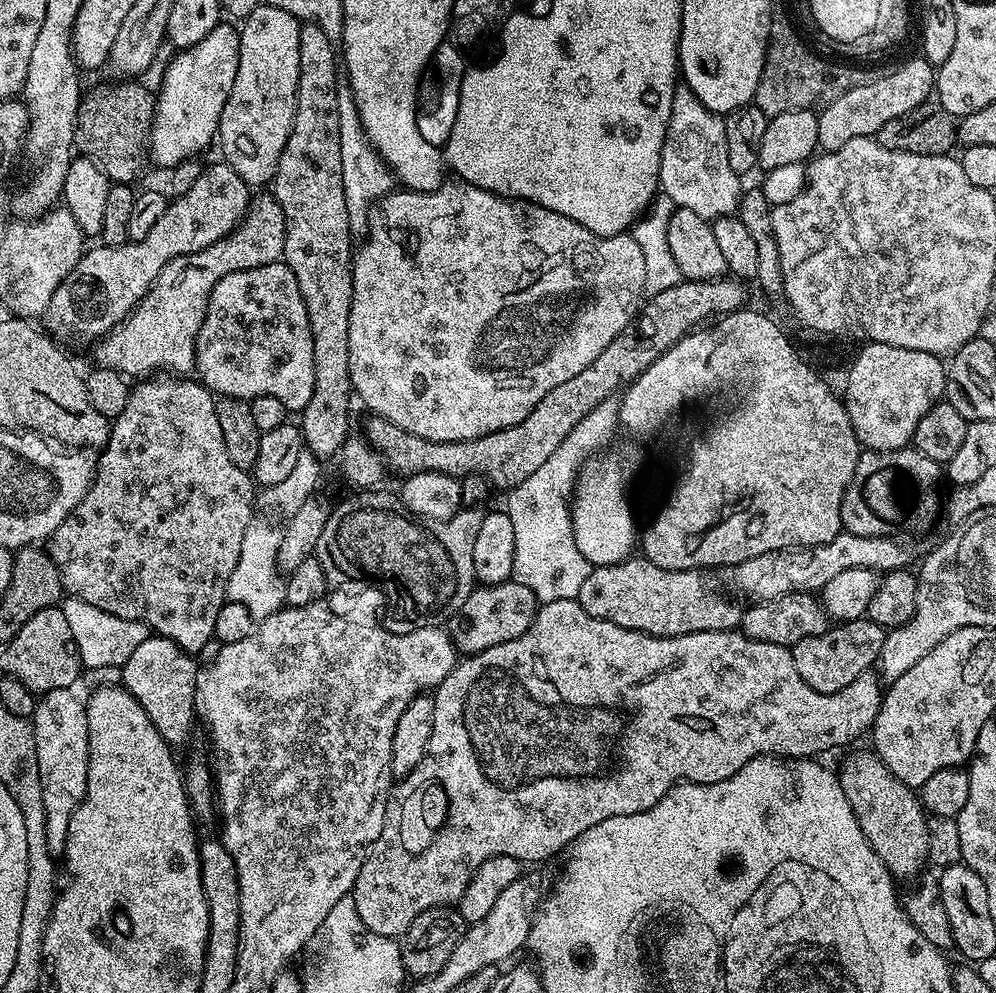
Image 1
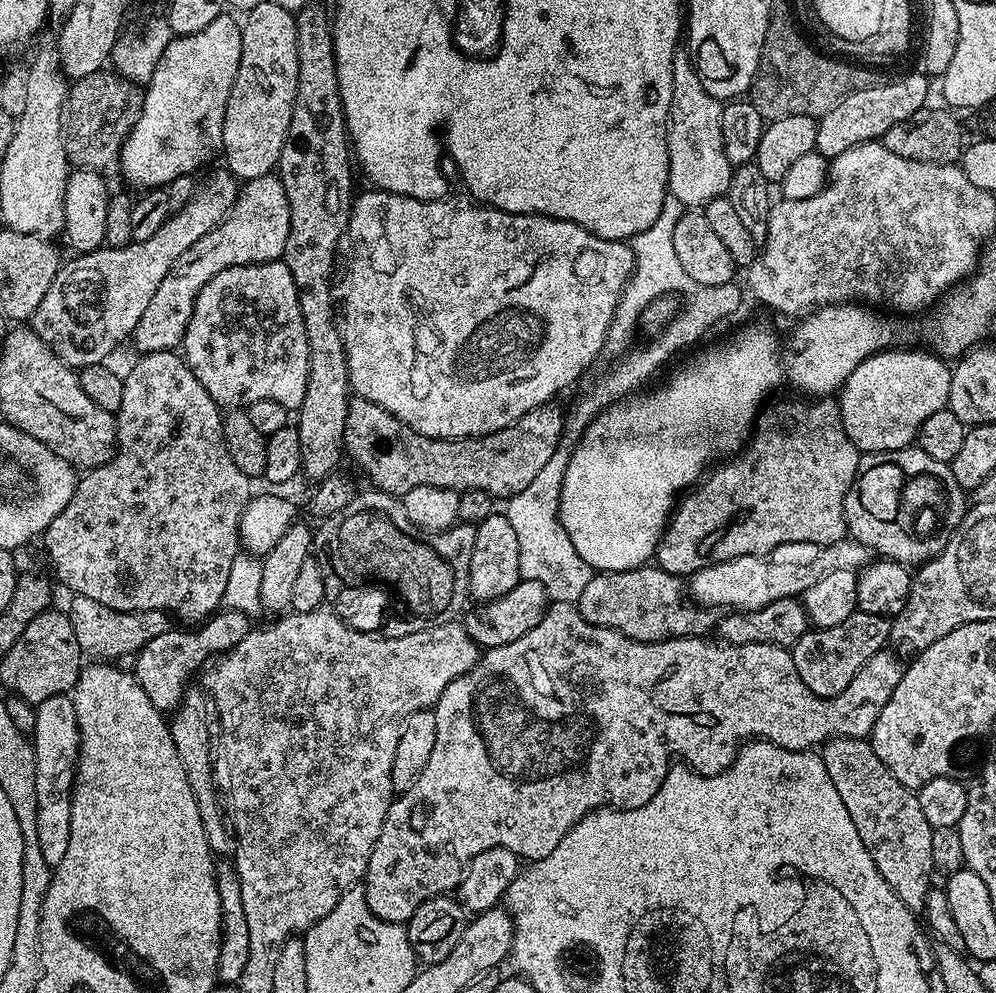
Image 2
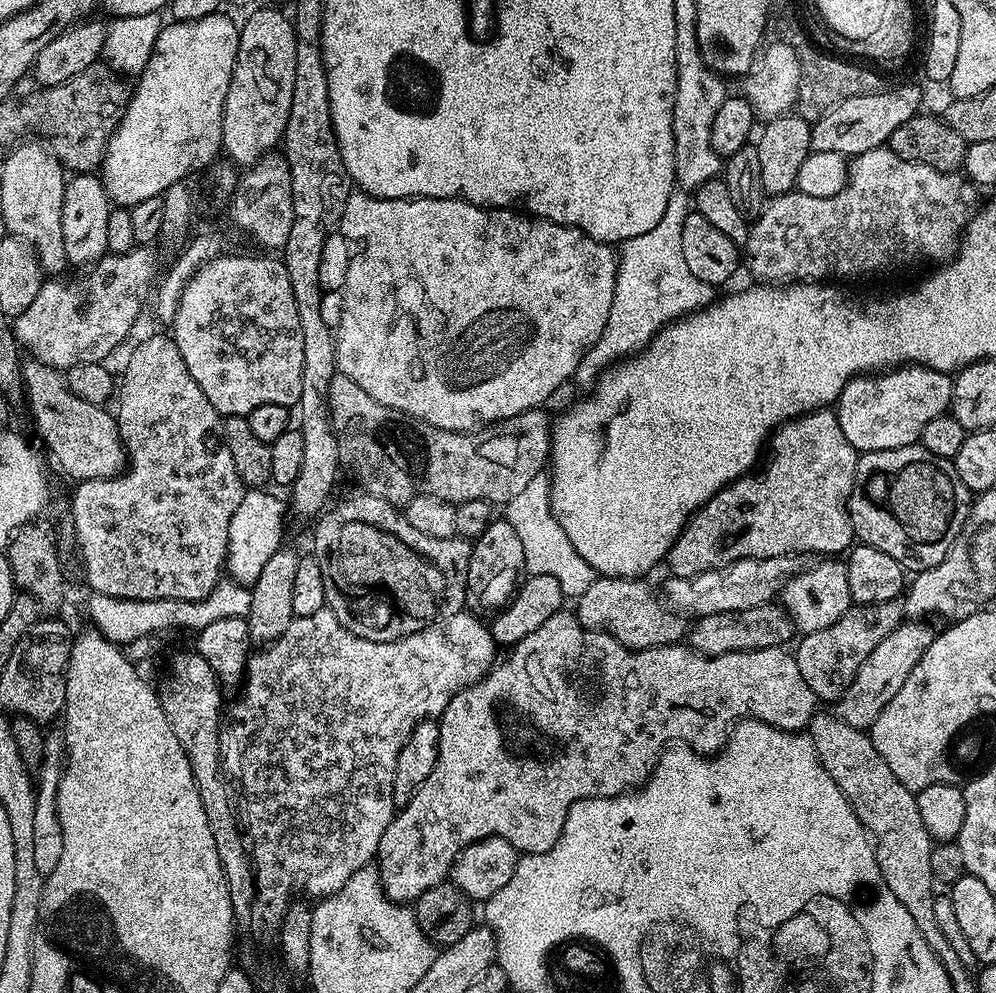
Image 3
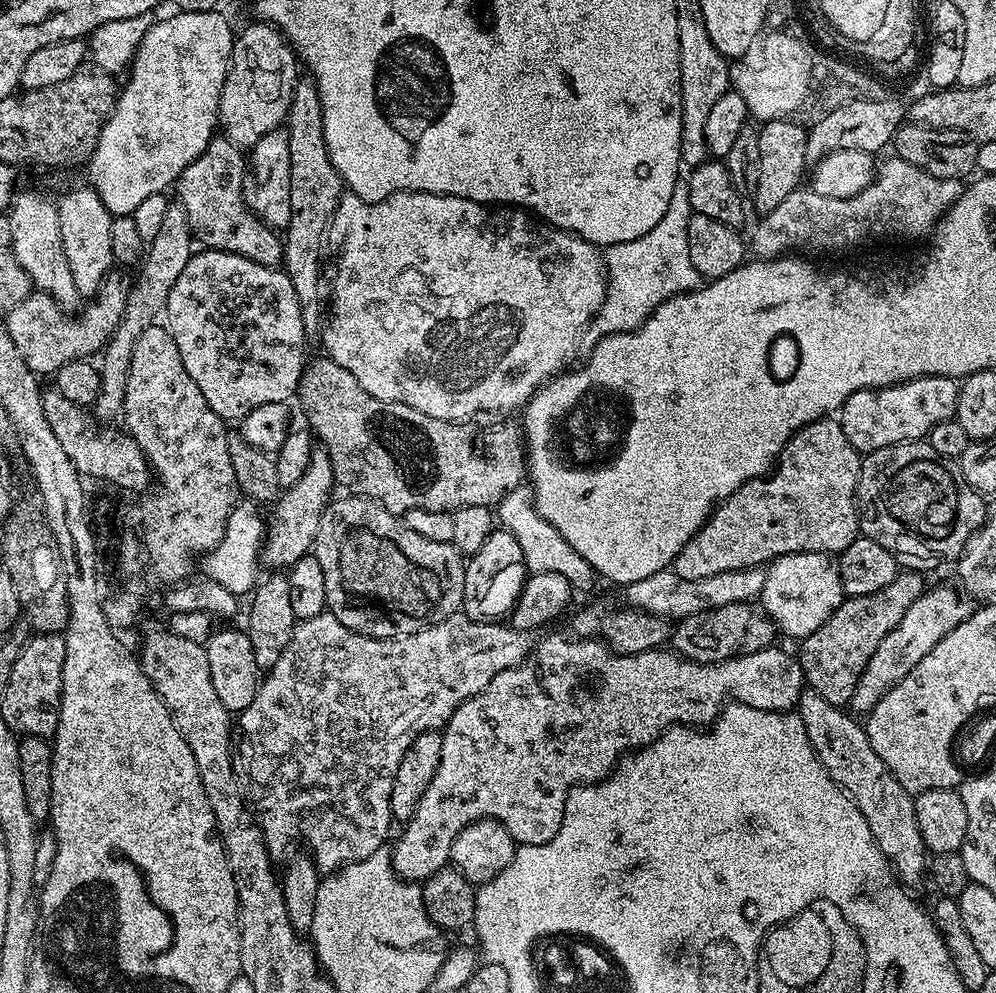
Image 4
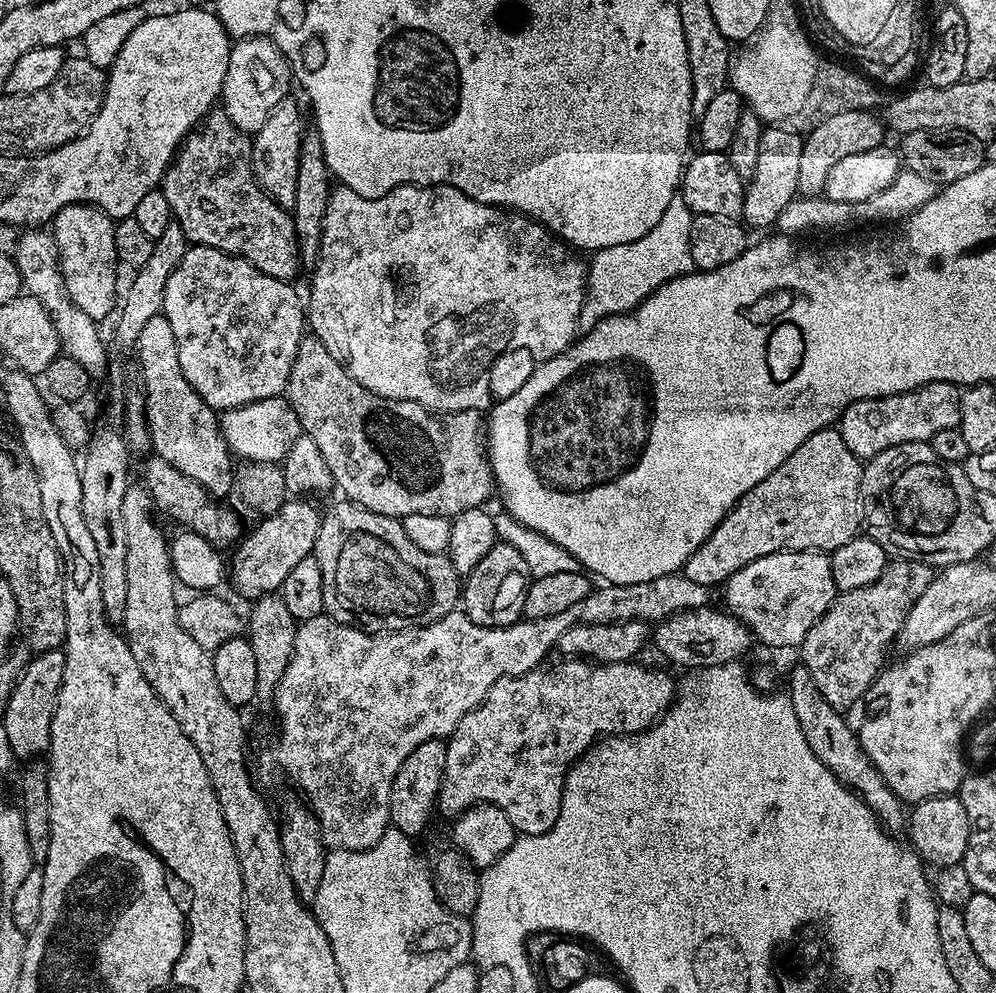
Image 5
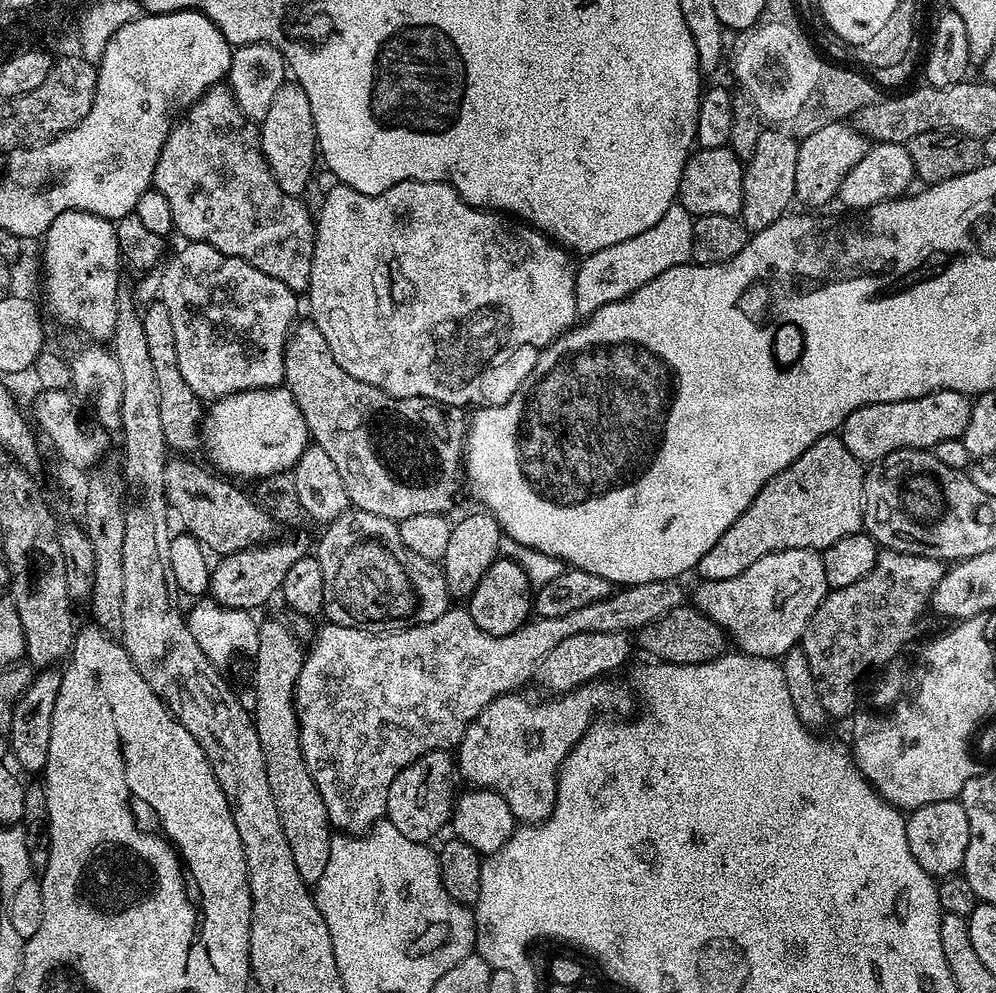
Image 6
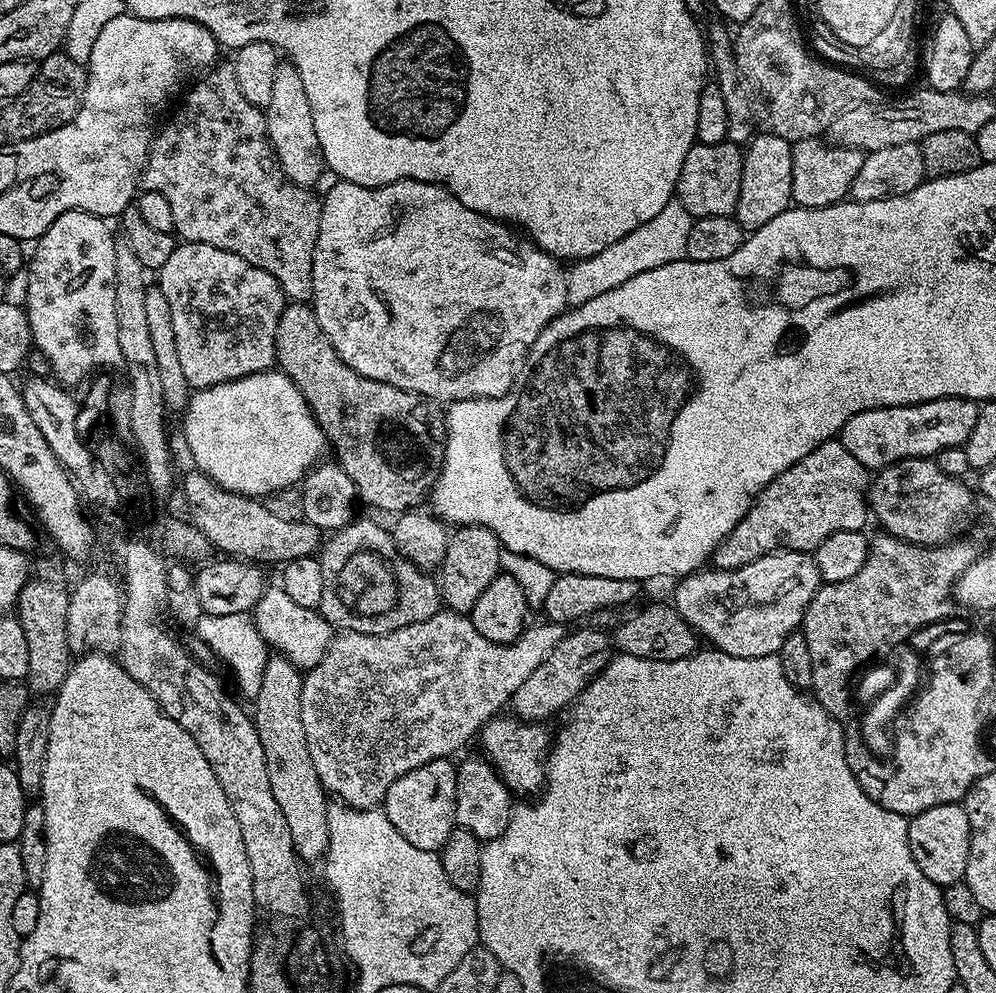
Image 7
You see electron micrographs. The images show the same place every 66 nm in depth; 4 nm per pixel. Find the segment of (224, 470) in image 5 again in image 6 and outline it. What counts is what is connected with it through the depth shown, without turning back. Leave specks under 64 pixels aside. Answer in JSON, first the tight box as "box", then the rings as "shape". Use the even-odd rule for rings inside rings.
{"box":[142,302,205,454],"shape":[[[159,302],[143,309],[142,330],[146,333],[146,347],[150,363],[154,366],[155,381],[158,382],[158,411],[162,418],[162,434],[169,449],[176,454],[192,454],[202,444],[202,421],[205,405],[196,397],[194,390],[186,386],[182,370],[178,370],[178,350],[174,346],[174,325],[170,323],[170,310]]]}

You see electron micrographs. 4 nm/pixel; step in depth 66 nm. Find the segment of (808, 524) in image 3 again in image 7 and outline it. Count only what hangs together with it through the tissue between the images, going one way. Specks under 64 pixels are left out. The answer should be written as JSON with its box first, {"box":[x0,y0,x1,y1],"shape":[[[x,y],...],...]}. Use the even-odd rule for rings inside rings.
{"box":[710,438,870,570],"shape":[[[833,438],[822,442],[814,450],[810,450],[810,454],[806,454],[806,458],[802,458],[798,462],[794,462],[794,466],[787,468],[782,474],[778,474],[774,479],[766,485],[760,492],[760,495],[753,499],[750,510],[742,518],[742,522],[738,522],[738,526],[734,526],[734,530],[730,530],[730,534],[720,543],[716,549],[712,551],[710,561],[711,567],[721,568],[722,570],[734,570],[746,566],[750,562],[754,562],[758,558],[770,555],[771,552],[806,552],[815,553],[817,546],[822,542],[826,542],[826,538],[830,538],[830,534],[838,534],[838,530],[854,530],[861,531],[865,526],[864,523],[870,520],[870,472],[869,469],[862,466],[862,462],[858,462],[858,458],[854,458],[854,454],[850,454],[850,450],[846,450],[846,446],[840,444],[839,439]]]}

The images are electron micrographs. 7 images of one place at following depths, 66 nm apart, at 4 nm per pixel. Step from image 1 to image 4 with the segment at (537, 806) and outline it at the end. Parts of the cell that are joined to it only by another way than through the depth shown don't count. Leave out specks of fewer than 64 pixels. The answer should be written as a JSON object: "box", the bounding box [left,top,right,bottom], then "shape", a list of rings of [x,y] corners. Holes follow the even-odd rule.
{"box":[390,587,974,882],"shape":[[[929,587],[914,602],[914,606],[910,606],[906,614],[902,614],[902,622],[898,622],[898,626],[894,626],[894,630],[890,630],[890,634],[886,634],[882,642],[878,642],[878,650],[870,654],[870,662],[866,662],[866,670],[862,670],[858,686],[854,686],[854,694],[850,701],[853,713],[871,712],[895,684],[906,678],[906,674],[910,674],[910,670],[914,670],[914,666],[918,666],[918,662],[922,662],[922,658],[926,658],[926,654],[930,654],[930,650],[934,650],[934,646],[938,646],[938,642],[942,642],[946,634],[950,634],[950,630],[954,630],[962,622],[966,622],[966,618],[970,618],[974,610],[973,601],[968,598],[960,600],[961,593],[953,588]],[[552,632],[549,636],[542,637],[541,640],[539,637],[535,641],[534,650],[529,652],[522,663],[510,670],[502,670],[502,674],[494,674],[494,678],[490,678],[490,686],[486,686],[486,690],[474,694],[474,698],[462,702],[462,706],[458,706],[458,710],[454,710],[454,714],[442,729],[444,733],[442,758],[438,758],[438,770],[434,770],[434,778],[430,778],[430,786],[426,786],[426,794],[422,794],[422,802],[418,802],[418,810],[414,810],[412,817],[401,827],[404,829],[401,830],[396,845],[391,845],[390,848],[392,869],[400,879],[423,882],[431,878],[439,868],[445,867],[452,858],[454,838],[458,838],[460,831],[474,820],[485,819],[502,822],[502,826],[506,826],[506,830],[510,830],[517,845],[550,842],[550,838],[554,838],[554,834],[558,834],[558,826],[562,826],[564,803],[568,797],[568,791],[578,784],[599,784],[620,763],[626,750],[635,750],[653,744],[667,728],[673,726],[711,726],[715,724],[721,708],[728,701],[771,712],[786,712],[795,709],[799,705],[800,696],[806,687],[804,671],[800,668],[799,659],[793,653],[791,656],[790,653],[783,652],[780,646],[758,650],[754,654],[730,658],[717,664],[699,664],[693,660],[687,660],[685,656],[678,655],[674,650],[622,654],[608,647],[603,640],[585,640],[572,634],[567,635],[563,636],[560,632]]]}

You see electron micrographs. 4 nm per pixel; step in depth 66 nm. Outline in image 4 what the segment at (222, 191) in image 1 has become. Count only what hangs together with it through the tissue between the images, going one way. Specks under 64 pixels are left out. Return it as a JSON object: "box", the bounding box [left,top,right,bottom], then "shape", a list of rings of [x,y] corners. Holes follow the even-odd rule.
{"box":[2,274,129,378],"shape":[[[116,274],[109,275],[108,279],[104,281],[103,288],[96,293],[94,299],[83,305],[82,311],[79,313],[80,320],[75,320],[77,318],[75,315],[64,312],[56,304],[54,298],[50,298],[42,291],[33,290],[25,300],[18,302],[18,306],[7,309],[5,316],[8,317],[3,317],[2,323],[10,332],[10,338],[14,338],[14,346],[18,346],[18,354],[22,354],[26,366],[30,366],[30,370],[41,378],[51,377],[62,366],[66,366],[66,362],[95,357],[103,349],[122,318],[124,307],[128,301],[129,289],[129,285],[123,284]]]}

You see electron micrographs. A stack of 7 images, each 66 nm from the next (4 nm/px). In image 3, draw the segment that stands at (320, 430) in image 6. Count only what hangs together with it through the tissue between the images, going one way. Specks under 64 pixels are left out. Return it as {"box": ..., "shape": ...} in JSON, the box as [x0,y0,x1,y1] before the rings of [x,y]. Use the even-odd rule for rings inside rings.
{"box":[328,375,552,506],"shape":[[[336,375],[330,382],[328,387],[328,413],[332,419],[332,429],[336,432],[338,438],[338,450],[340,451],[340,462],[345,469],[352,471],[352,476],[361,484],[363,491],[369,496],[377,496],[386,502],[397,506],[403,506],[413,500],[415,496],[433,496],[434,498],[442,498],[451,504],[461,504],[462,502],[472,502],[474,500],[486,500],[493,506],[507,506],[511,500],[518,498],[518,494],[524,487],[534,479],[537,474],[545,471],[546,465],[550,460],[552,451],[552,424],[550,416],[544,413],[543,407],[532,408],[528,412],[523,412],[517,416],[511,416],[505,420],[499,420],[497,424],[489,424],[479,430],[470,432],[451,432],[450,430],[442,430],[438,426],[430,426],[430,422],[422,422],[418,418],[414,418],[410,414],[406,414],[402,410],[394,410],[394,406],[382,406],[382,402],[377,402],[375,398],[370,398],[370,394],[366,394],[366,390],[362,390],[362,386],[358,386],[358,382],[354,382],[350,378],[342,375]]]}

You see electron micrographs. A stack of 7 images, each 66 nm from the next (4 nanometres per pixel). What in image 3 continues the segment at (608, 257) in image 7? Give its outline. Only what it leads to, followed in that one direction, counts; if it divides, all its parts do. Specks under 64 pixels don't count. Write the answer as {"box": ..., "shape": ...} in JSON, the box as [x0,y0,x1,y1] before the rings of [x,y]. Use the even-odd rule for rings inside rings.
{"box":[575,189,715,386],"shape":[[[685,189],[672,190],[665,213],[653,230],[621,243],[618,250],[614,302],[610,302],[610,318],[602,326],[602,334],[580,360],[575,383],[591,386],[613,364],[645,349],[656,333],[682,316],[707,308],[715,299],[715,287],[695,277],[683,257],[683,223],[692,211],[692,202]]]}

